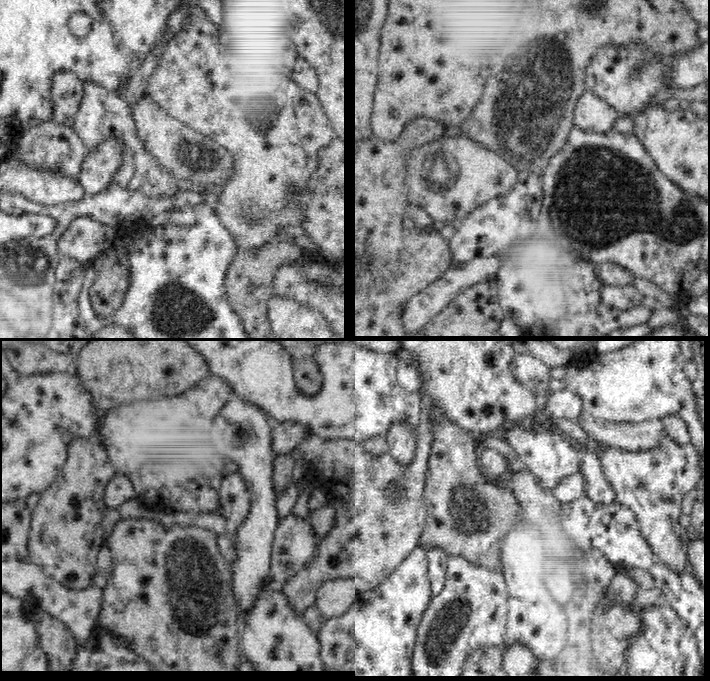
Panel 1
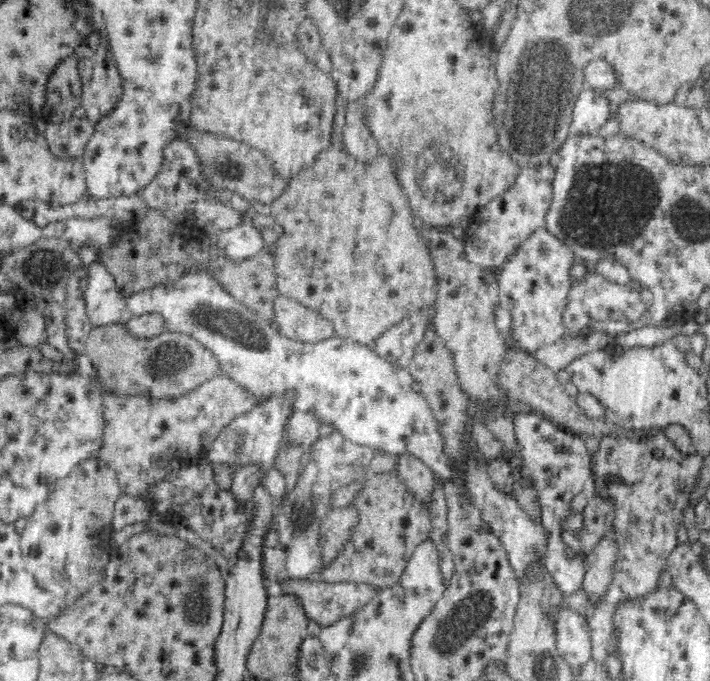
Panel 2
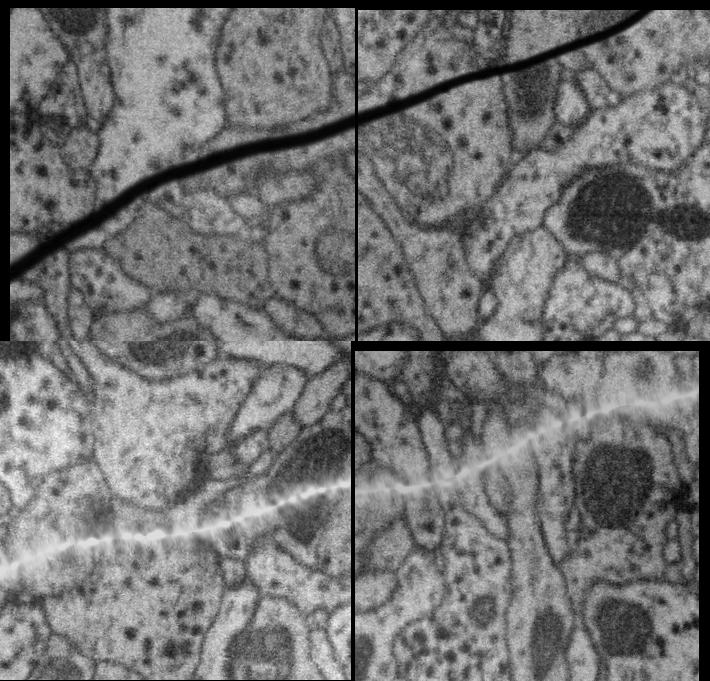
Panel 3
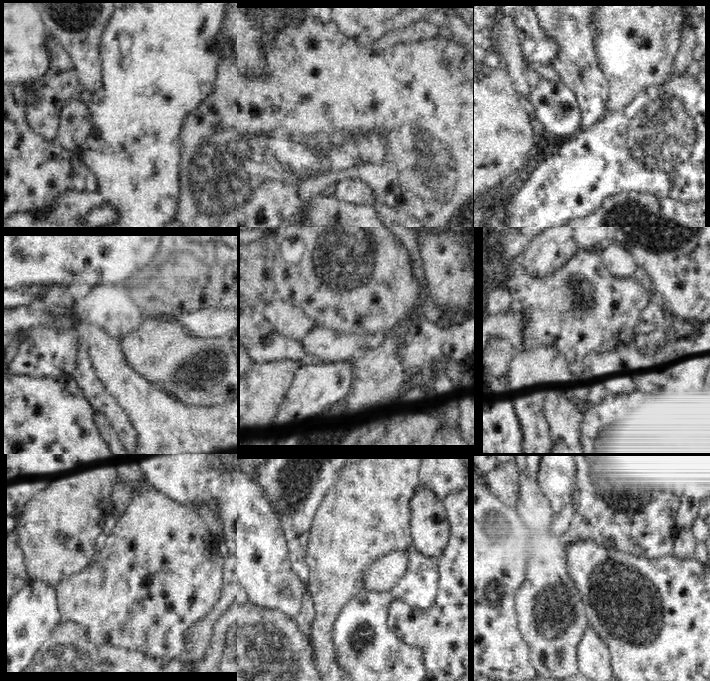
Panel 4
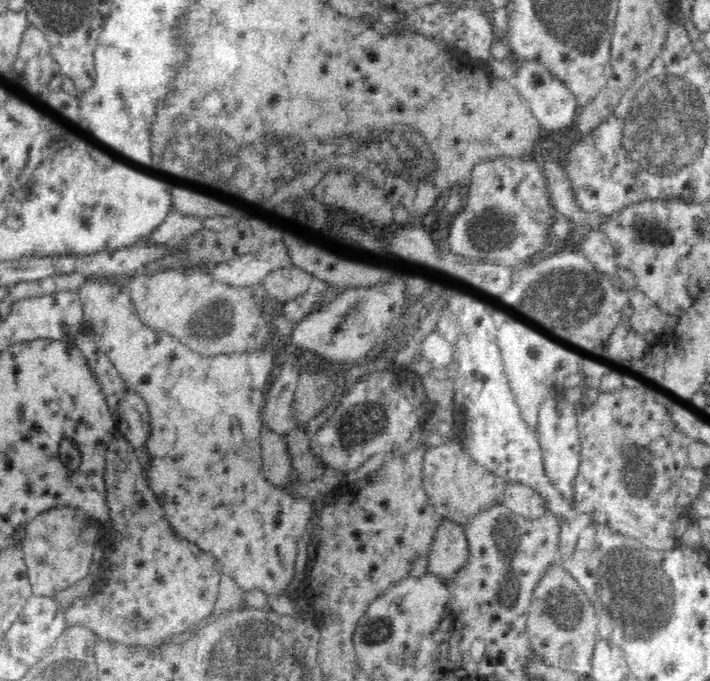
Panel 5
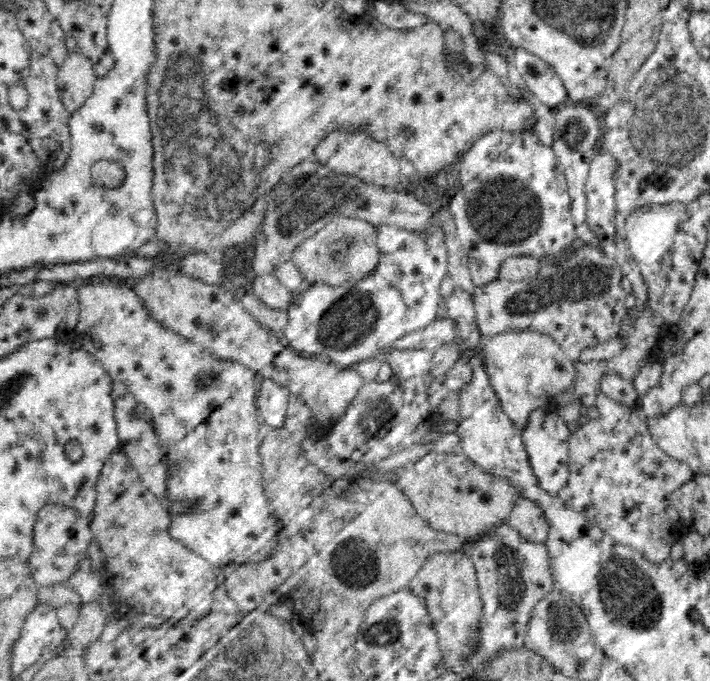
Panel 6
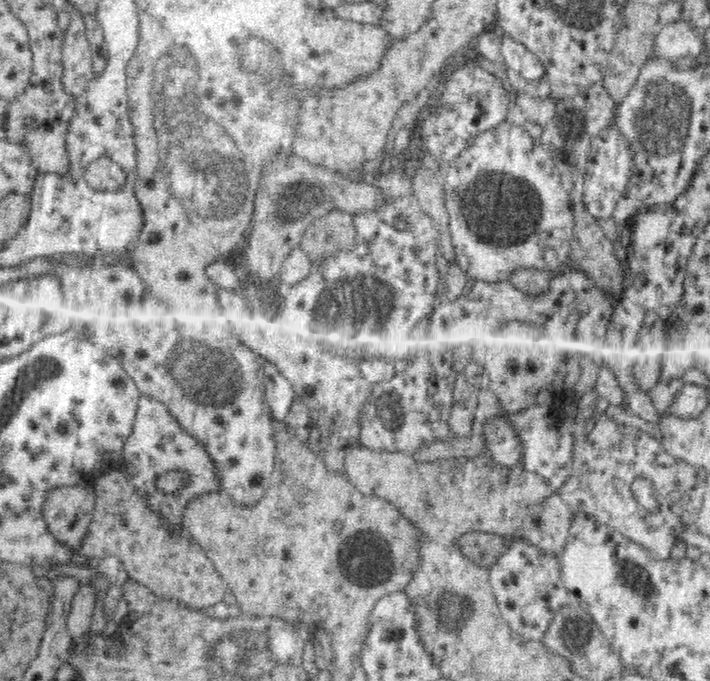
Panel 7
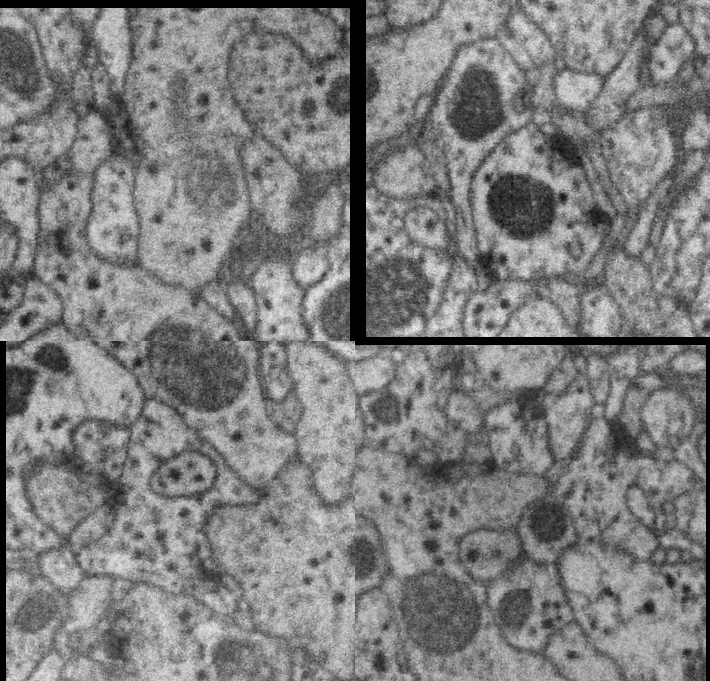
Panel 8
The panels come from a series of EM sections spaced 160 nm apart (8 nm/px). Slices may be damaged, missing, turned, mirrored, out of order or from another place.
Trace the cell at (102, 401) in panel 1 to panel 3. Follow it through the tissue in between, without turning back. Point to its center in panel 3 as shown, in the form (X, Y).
(157, 346)

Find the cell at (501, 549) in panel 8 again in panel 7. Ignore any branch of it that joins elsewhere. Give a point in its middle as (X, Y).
(485, 548)

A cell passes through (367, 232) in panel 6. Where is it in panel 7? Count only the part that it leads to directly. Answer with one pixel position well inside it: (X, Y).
(334, 231)

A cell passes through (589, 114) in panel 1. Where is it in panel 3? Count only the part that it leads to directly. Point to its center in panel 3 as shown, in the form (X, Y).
(570, 106)

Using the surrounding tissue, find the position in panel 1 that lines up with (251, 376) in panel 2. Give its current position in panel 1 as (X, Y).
(252, 366)

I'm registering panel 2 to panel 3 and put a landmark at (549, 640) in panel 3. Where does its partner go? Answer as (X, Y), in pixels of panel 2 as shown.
(555, 633)

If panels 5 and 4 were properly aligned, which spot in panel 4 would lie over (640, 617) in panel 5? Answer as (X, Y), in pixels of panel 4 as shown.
(632, 621)

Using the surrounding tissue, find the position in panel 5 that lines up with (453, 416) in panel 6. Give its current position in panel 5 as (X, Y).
(458, 406)

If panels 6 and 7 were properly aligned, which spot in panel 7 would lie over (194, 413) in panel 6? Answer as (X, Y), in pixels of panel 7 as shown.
(201, 413)

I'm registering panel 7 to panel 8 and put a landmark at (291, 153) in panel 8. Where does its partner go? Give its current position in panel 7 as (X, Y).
(289, 146)

